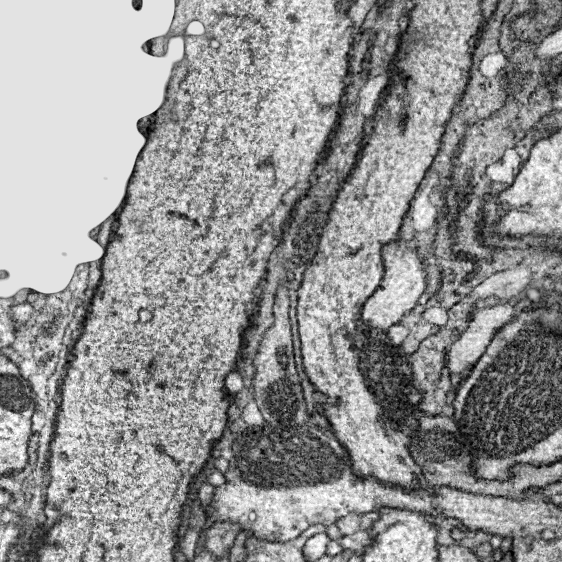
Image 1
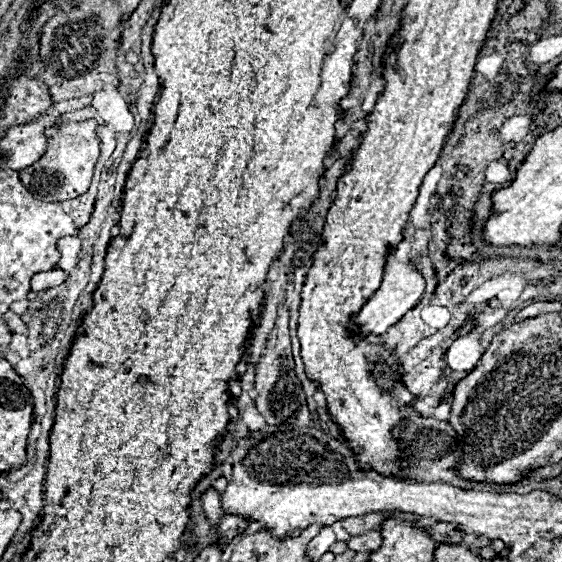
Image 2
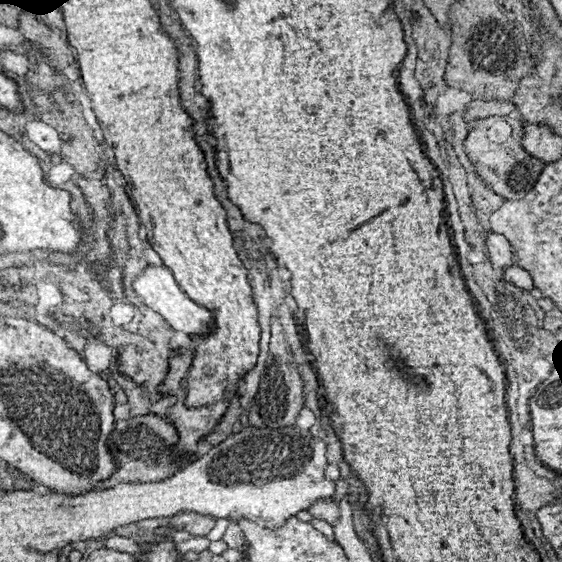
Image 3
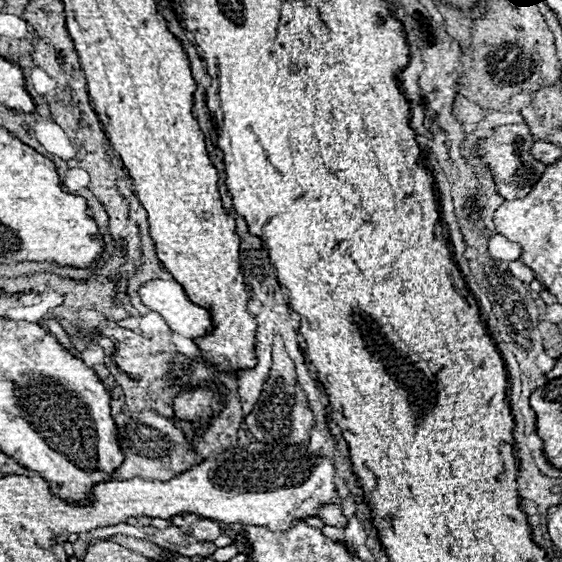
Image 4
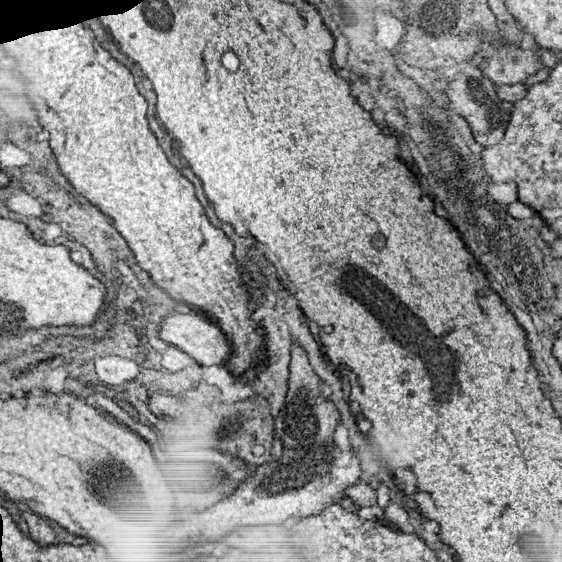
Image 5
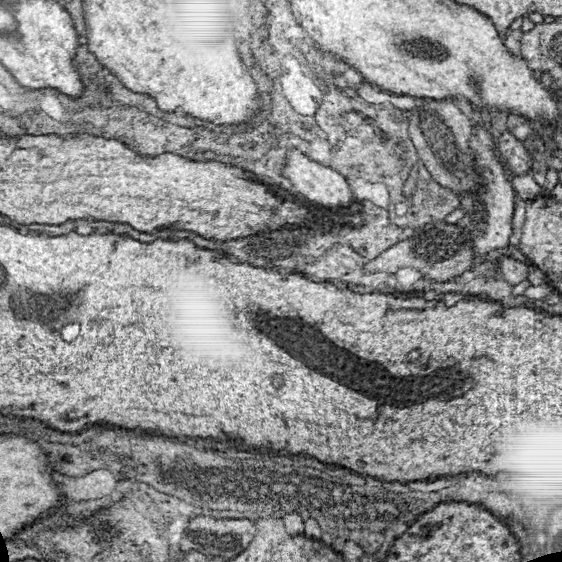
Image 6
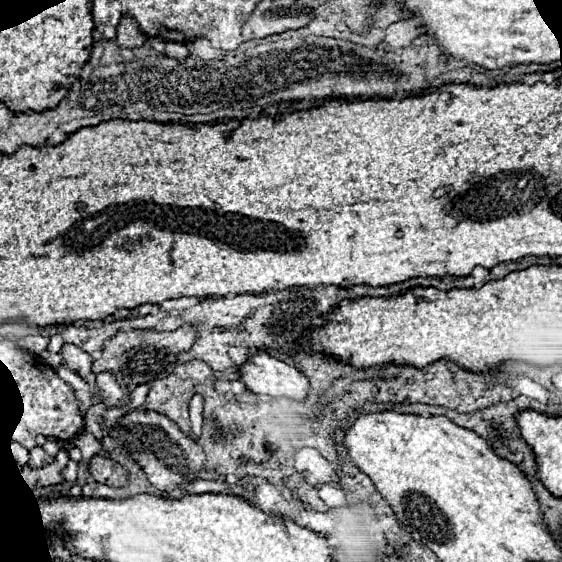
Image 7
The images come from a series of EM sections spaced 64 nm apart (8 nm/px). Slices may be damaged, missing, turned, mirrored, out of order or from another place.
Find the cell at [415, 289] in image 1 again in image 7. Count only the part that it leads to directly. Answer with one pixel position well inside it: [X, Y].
[262, 374]

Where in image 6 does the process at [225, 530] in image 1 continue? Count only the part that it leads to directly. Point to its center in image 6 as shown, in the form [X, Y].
[514, 272]

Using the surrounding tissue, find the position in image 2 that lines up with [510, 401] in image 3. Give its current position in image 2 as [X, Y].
[51, 401]

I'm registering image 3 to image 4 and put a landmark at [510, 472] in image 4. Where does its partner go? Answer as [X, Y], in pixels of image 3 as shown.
[506, 471]

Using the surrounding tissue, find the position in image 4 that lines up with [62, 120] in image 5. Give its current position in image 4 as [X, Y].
[102, 64]

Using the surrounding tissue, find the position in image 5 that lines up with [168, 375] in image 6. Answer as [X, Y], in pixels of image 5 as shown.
[325, 147]

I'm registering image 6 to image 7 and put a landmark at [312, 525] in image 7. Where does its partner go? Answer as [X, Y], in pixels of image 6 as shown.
[315, 39]

